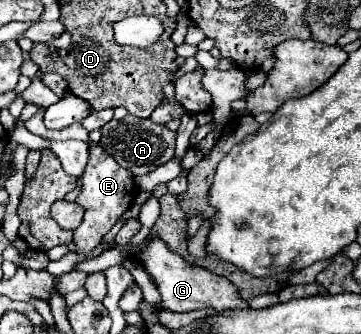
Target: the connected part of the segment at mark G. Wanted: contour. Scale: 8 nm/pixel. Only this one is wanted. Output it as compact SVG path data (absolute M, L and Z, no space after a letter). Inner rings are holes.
M152 239L148 243L148 247L142 251L140 255L144 269L150 273L150 277L156 281L158 291L162 293L162 307L170 309L170 311L194 311L194 309L216 309L216 311L224 311L224 309L244 309L248 307L248 303L238 295L236 287L232 283L228 283L228 279L214 275L202 267L196 265L188 265L184 259L180 259L176 253L168 251L168 247L164 247L164 243L160 243L160 239Z

